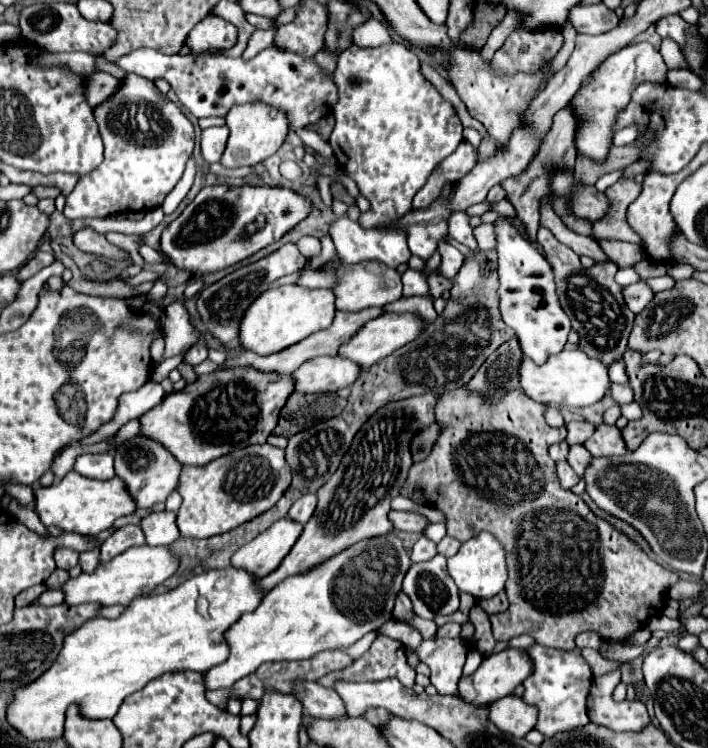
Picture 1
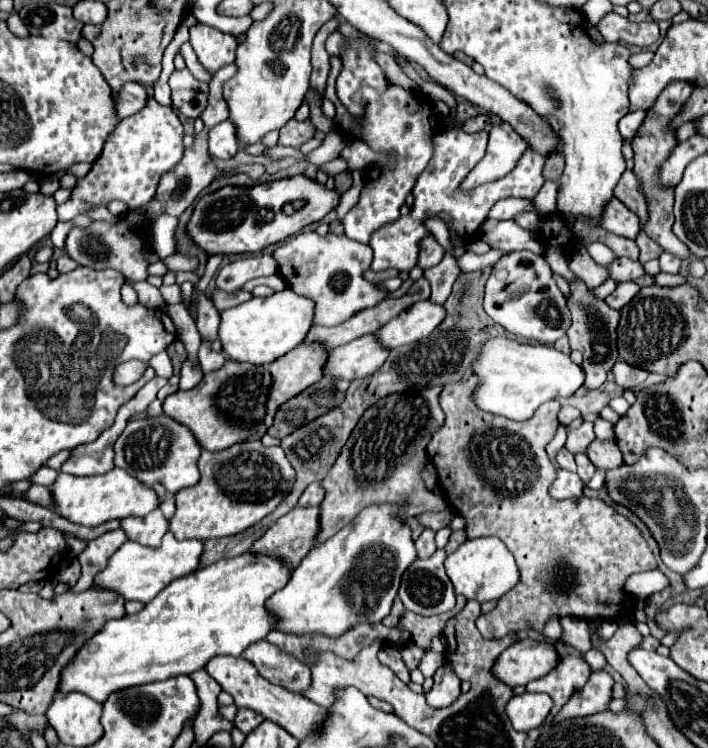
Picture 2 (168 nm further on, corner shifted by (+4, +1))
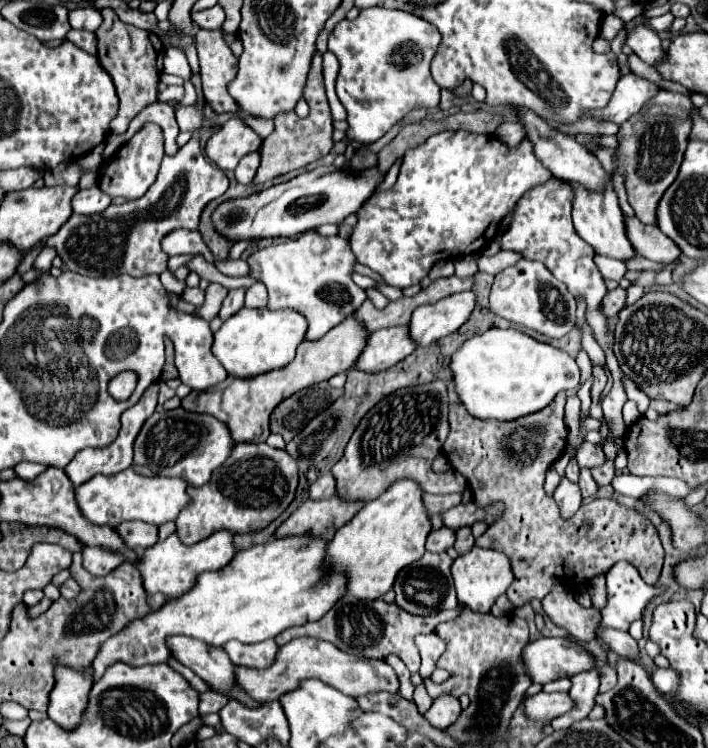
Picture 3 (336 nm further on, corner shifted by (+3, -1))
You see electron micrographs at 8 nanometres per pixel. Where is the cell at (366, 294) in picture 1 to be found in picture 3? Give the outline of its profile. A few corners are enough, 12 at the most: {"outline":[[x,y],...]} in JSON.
{"outline":[[311,229],[259,249],[271,309],[321,339],[367,299],[349,239]]}

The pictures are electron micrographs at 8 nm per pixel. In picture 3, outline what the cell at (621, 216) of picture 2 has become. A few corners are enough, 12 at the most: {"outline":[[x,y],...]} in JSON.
{"outline":[[625,217],[633,249],[651,261],[673,263],[679,247],[659,227]]}

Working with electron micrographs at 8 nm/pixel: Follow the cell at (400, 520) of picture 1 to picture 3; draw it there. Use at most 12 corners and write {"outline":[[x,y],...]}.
{"outline":[[473,501],[443,513],[443,525],[461,529],[477,521],[493,523],[501,503],[479,509]]}

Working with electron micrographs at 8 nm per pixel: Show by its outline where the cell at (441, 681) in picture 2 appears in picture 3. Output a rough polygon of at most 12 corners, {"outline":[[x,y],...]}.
{"outline":[[451,693],[433,699],[423,715],[433,727],[445,729],[461,713]]}

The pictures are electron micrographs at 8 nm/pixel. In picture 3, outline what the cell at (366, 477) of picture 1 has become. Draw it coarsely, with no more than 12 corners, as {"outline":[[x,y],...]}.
{"outline":[[443,381],[399,389],[357,425],[333,465],[343,501],[399,479],[463,493],[431,461],[449,433]]}

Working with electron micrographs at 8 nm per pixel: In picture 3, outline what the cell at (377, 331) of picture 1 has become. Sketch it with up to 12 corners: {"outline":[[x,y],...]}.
{"outline":[[461,291],[415,309],[409,337],[427,347],[457,331],[475,295]]}

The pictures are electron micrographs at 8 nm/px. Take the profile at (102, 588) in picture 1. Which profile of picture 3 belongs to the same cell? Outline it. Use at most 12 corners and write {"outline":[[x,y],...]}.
{"outline":[[173,533],[135,567],[147,595],[177,597],[235,555],[233,533],[185,545]]}

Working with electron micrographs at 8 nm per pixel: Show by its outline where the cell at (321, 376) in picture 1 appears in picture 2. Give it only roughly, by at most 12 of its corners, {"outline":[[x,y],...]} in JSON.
{"outline":[[376,335],[334,347],[328,379],[368,377],[390,349]]}

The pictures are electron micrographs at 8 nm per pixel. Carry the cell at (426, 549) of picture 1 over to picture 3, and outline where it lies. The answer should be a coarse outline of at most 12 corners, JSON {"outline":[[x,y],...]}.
{"outline":[[449,527],[429,533],[425,547],[441,553],[455,541]]}

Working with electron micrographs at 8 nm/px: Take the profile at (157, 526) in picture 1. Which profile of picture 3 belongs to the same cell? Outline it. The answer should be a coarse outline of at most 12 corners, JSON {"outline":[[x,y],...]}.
{"outline":[[125,521],[119,537],[131,551],[159,541],[159,529],[143,521]]}

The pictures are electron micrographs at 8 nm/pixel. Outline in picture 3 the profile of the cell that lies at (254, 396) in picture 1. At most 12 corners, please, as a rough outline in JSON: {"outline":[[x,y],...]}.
{"outline":[[349,317],[305,339],[283,369],[191,391],[181,407],[227,425],[269,437],[289,395],[351,369],[367,339]]}

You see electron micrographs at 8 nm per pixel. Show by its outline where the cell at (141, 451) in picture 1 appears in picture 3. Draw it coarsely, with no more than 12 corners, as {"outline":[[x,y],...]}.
{"outline":[[157,409],[133,465],[191,487],[233,447],[211,415]]}

